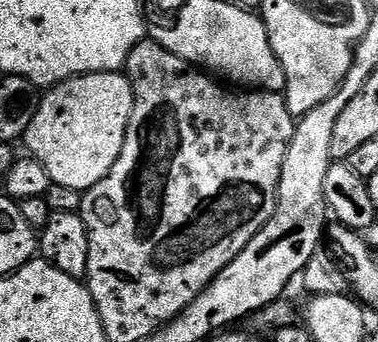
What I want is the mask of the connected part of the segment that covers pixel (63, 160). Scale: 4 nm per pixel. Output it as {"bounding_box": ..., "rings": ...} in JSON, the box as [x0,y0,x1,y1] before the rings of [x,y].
{"bounding_box":[23,72,133,194],"rings":[[[124,72],[119,73],[82,73],[52,86],[42,96],[39,111],[35,111],[35,119],[31,119],[31,127],[27,127],[23,138],[28,152],[43,167],[47,167],[50,182],[59,187],[71,187],[84,194],[85,190],[95,187],[115,167],[115,159],[123,151],[123,143],[127,135],[127,127],[133,110],[133,84]]]}

